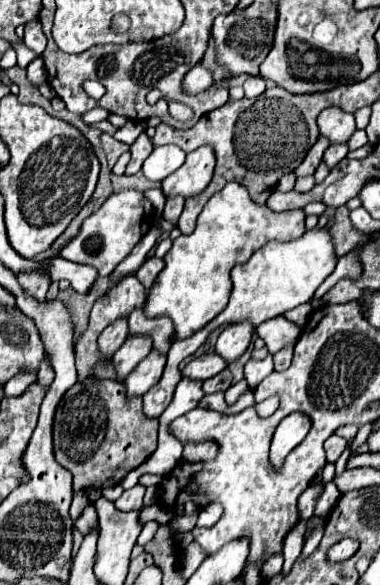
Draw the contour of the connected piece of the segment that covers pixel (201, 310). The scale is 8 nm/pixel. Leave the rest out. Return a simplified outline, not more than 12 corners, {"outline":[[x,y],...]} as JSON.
{"outline":[[215,193],[145,301],[185,339],[221,313],[229,269],[305,233],[303,209]]}

